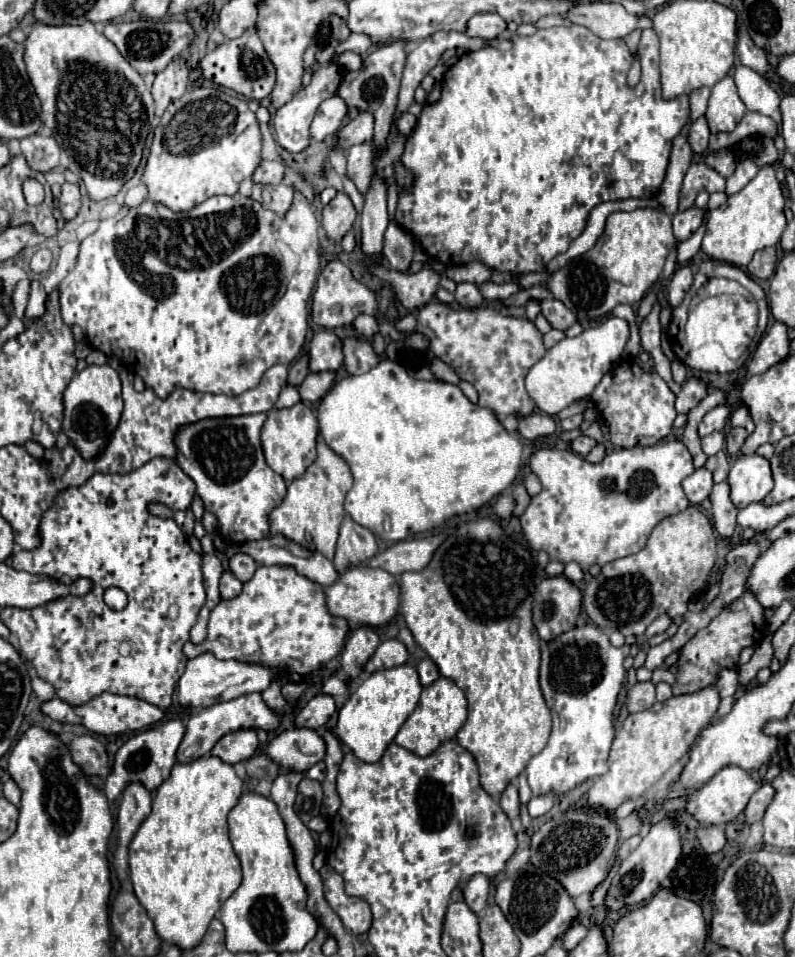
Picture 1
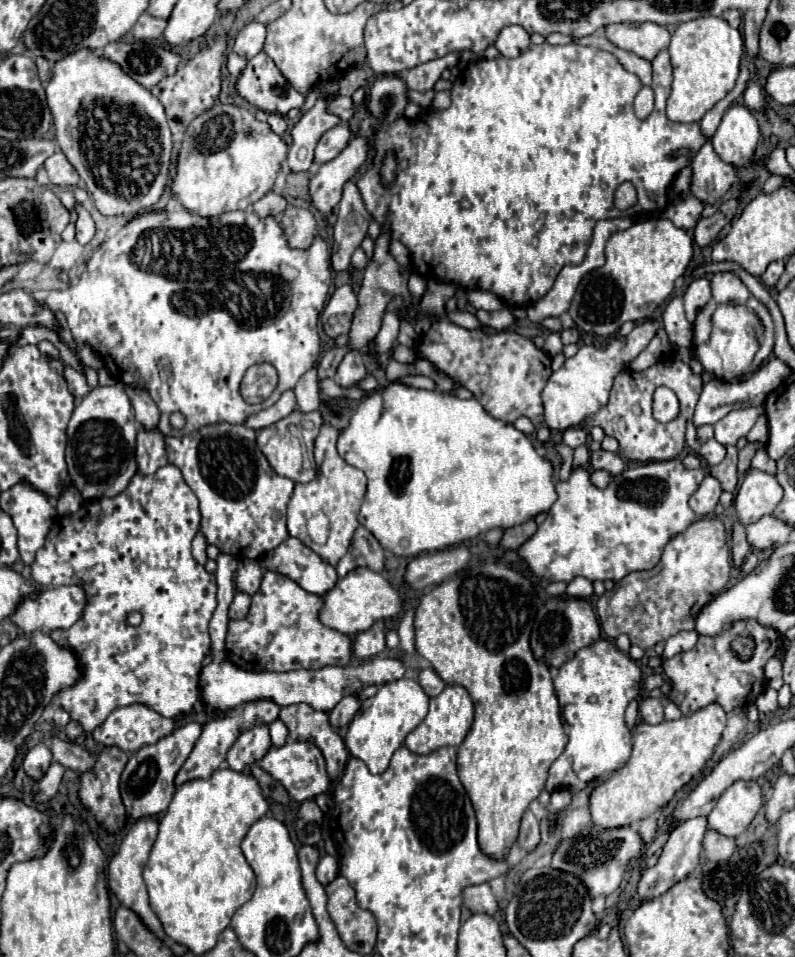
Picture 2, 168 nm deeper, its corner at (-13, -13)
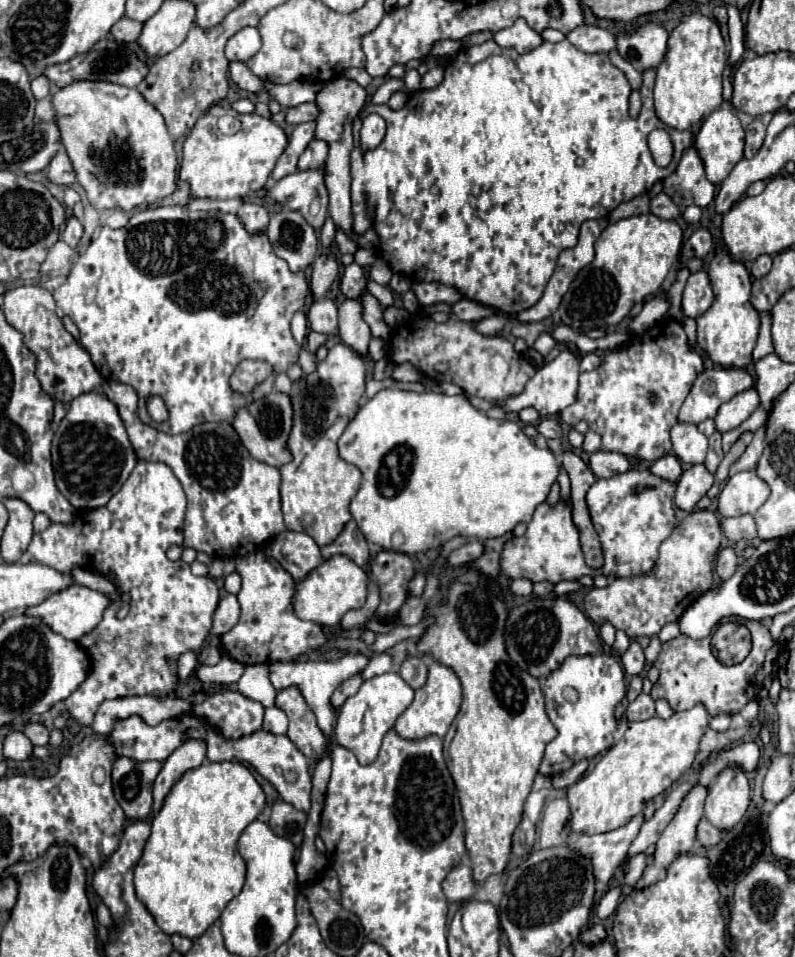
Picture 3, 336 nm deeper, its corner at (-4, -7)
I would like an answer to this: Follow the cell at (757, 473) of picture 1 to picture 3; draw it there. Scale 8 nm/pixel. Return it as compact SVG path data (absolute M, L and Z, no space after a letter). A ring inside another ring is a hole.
M755 472L731 476L719 494L717 510L723 518L753 514L769 498L769 486Z

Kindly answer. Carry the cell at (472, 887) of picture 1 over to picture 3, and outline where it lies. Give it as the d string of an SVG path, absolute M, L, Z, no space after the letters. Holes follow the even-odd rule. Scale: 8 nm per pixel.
M469 862L457 864L443 880L443 892L449 902L465 902L475 894L475 890L477 884L473 882Z

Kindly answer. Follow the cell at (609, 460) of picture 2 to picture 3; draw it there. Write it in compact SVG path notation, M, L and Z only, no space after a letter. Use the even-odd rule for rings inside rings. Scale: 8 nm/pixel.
M599 450L591 454L589 466L593 470L593 474L597 478L611 478L615 474L623 474L631 468L631 462L627 456L619 454L619 452L607 452L607 450Z

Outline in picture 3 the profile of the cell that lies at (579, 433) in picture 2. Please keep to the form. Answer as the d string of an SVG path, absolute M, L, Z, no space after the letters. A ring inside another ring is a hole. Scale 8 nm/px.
M543 418L539 424L537 424L537 432L545 438L559 438L563 434L561 430L561 424L555 420L555 418Z

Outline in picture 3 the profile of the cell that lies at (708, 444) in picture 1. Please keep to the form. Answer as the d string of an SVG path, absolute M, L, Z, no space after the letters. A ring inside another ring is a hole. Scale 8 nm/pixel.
M677 423L670 431L672 452L685 464L701 464L707 454L707 438L697 426Z

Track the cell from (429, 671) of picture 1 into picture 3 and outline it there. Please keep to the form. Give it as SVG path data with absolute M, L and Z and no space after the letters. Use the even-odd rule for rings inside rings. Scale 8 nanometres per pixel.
M407 656L405 662L401 664L401 670L399 670L401 678L413 688L421 688L425 682L427 682L427 664L421 660L421 658L415 658L415 656Z

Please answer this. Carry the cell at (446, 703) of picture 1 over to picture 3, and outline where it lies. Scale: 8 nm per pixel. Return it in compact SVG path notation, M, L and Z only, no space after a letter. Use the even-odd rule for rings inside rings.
M431 662L429 664L429 676L423 688L415 690L415 700L411 702L411 706L397 718L395 722L395 730L399 736L403 738L411 738L411 740L419 740L425 736L445 736L453 718L457 716L461 706L461 682L457 678L457 674L449 668L443 666L441 662Z

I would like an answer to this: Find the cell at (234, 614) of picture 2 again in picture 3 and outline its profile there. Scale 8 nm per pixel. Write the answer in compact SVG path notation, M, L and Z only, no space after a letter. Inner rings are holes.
M227 594L225 598L221 598L215 614L213 614L213 628L211 634L215 636L223 636L225 632L229 632L239 620L239 602L235 594Z

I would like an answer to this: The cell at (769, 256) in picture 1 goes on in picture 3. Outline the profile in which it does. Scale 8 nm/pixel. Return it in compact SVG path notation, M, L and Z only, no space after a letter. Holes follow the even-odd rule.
M759 256L759 258L753 262L753 266L751 266L753 278L765 276L769 270L771 270L771 256Z

